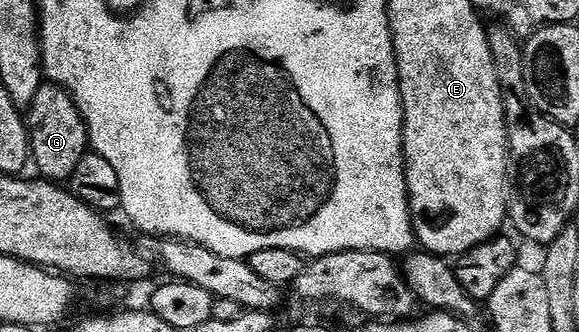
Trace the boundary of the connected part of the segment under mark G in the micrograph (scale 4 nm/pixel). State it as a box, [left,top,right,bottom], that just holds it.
[25,84,89,183]

